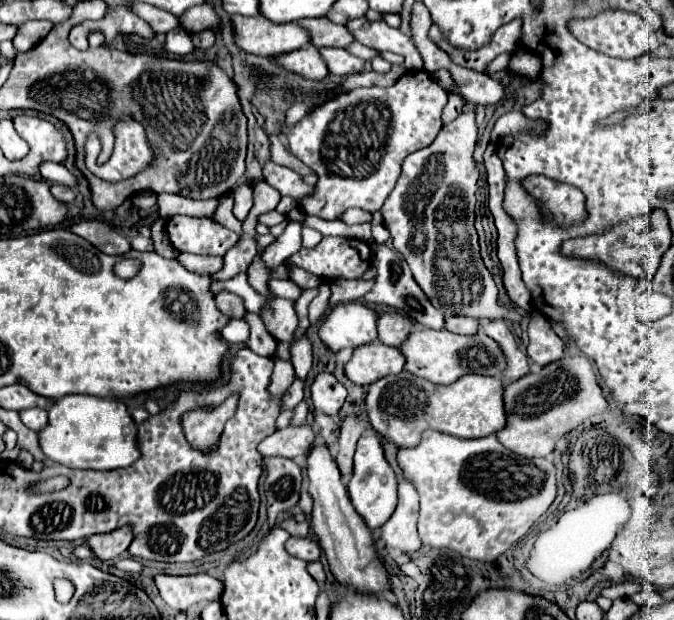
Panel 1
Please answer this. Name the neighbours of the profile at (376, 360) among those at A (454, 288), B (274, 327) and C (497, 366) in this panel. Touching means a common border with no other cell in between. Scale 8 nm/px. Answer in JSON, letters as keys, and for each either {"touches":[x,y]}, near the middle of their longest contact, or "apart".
{"A":"apart","B":"apart","C":{"touches":[403,356]}}

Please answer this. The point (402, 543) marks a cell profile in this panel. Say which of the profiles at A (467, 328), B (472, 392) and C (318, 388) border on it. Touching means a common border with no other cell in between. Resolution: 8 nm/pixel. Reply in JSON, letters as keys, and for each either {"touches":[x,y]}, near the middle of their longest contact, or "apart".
{"A":"apart","B":{"touches":[390,442]},"C":"apart"}

